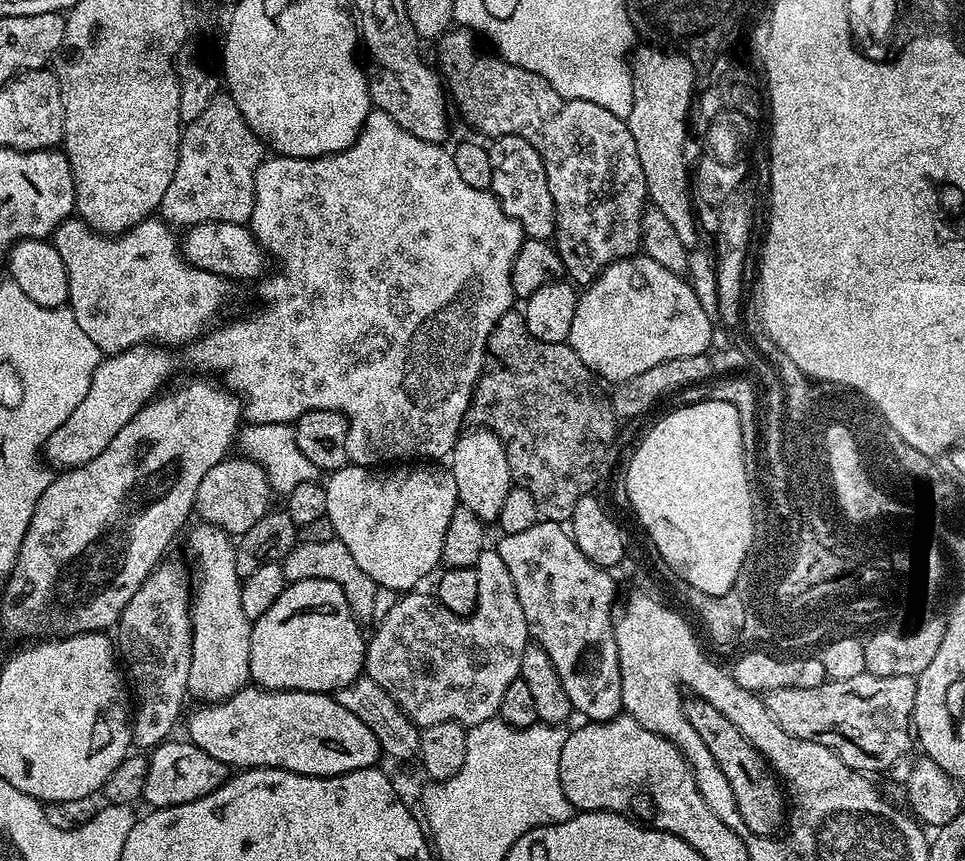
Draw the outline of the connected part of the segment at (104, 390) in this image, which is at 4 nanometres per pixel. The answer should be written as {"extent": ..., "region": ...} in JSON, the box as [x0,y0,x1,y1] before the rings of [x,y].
{"extent":[43,342,176,470],"region":[[[149,342],[101,359],[90,382],[90,390],[86,390],[86,398],[82,398],[82,402],[74,406],[70,418],[66,418],[66,422],[62,422],[62,426],[58,426],[58,430],[54,430],[54,434],[50,434],[50,438],[44,443],[43,459],[53,469],[67,470],[81,468],[83,464],[102,454],[102,450],[106,450],[106,446],[114,442],[118,430],[122,430],[122,426],[126,426],[126,422],[130,422],[130,418],[134,418],[138,410],[156,399],[165,387],[163,384],[171,378],[176,360],[167,350],[169,351],[167,347]]]}

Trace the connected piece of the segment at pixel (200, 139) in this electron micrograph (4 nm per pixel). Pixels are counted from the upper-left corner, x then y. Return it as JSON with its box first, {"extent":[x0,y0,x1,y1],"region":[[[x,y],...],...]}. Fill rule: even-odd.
{"extent":[159,91,262,226],"region":[[[227,91],[217,92],[214,98],[210,98],[210,106],[206,106],[206,110],[202,110],[202,114],[194,118],[194,122],[183,125],[180,133],[178,166],[174,170],[174,178],[170,178],[170,187],[166,189],[166,194],[162,194],[159,215],[172,226],[177,226],[176,224],[195,226],[218,222],[247,225],[254,210],[254,182],[262,159],[260,151],[262,151],[261,142],[242,118],[234,98],[228,95]]]}

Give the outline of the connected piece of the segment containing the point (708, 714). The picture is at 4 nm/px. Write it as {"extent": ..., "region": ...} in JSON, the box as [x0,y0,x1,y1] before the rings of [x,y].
{"extent":[684,699,787,834],"region":[[[684,699],[684,714],[690,726],[702,737],[715,764],[722,770],[730,790],[733,791],[741,817],[746,826],[757,834],[775,832],[779,822],[787,816],[787,801],[779,779],[764,756],[742,735],[741,731],[720,710],[702,699]]]}

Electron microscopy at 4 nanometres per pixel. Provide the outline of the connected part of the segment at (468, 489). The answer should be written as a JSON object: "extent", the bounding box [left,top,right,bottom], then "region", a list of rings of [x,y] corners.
{"extent":[450,430,514,522],"region":[[[487,430],[465,431],[457,439],[450,453],[450,471],[456,483],[456,498],[466,505],[480,520],[485,522],[499,521],[506,494],[514,486],[510,474],[510,462],[506,462],[506,450],[503,442]]]}

